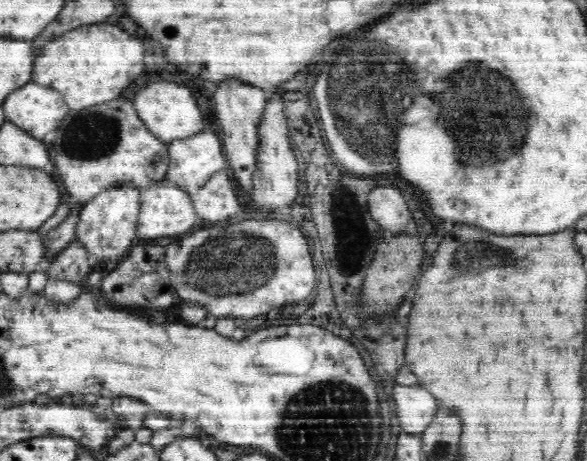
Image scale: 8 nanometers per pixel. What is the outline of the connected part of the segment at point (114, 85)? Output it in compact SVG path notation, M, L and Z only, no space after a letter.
M106 22L94 24L89 27L77 28L40 48L40 53L34 55L32 81L56 90L61 94L69 110L82 111L92 106L101 106L103 103L113 102L119 99L123 91L141 77L147 69L145 63L141 63L145 57L145 47L141 40L121 31L115 25L107 25Z

